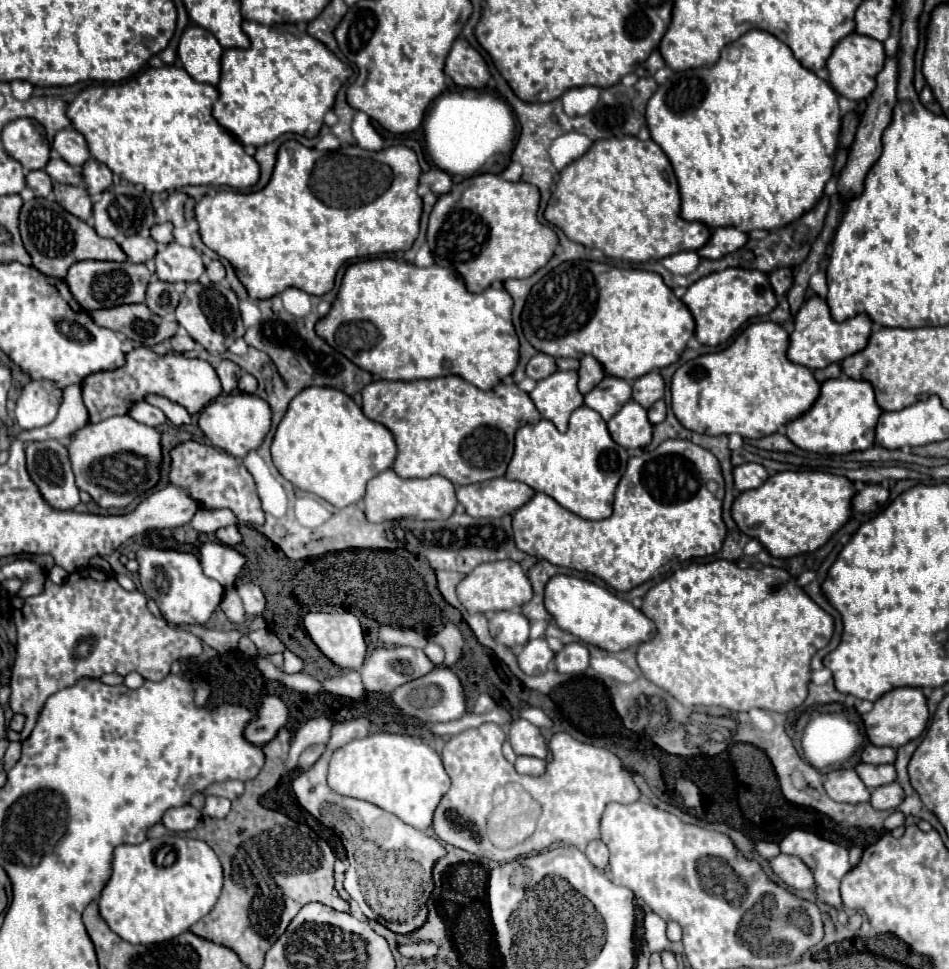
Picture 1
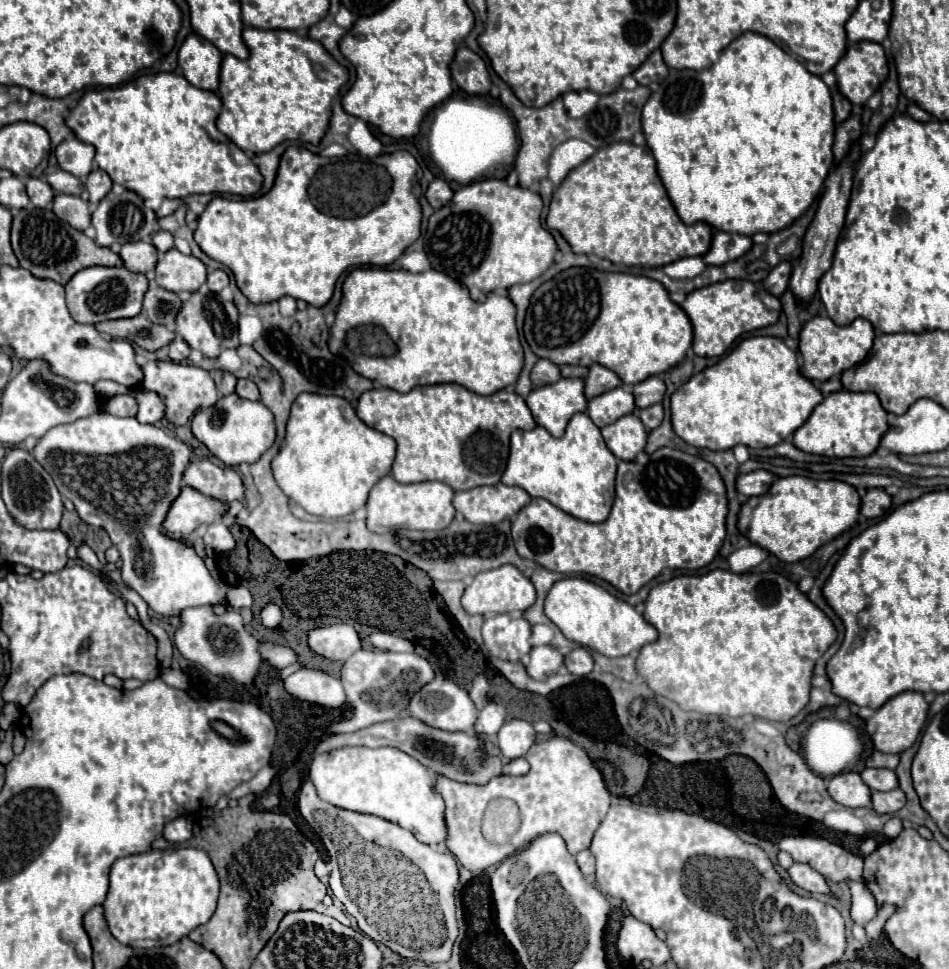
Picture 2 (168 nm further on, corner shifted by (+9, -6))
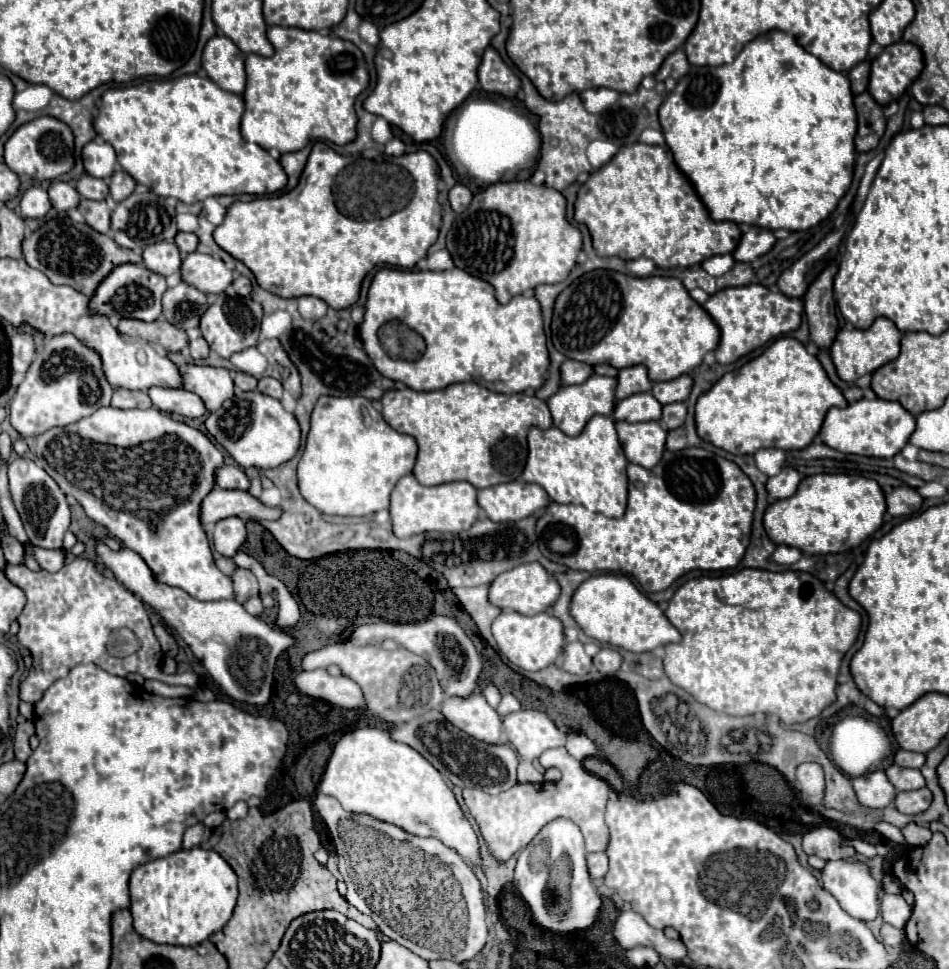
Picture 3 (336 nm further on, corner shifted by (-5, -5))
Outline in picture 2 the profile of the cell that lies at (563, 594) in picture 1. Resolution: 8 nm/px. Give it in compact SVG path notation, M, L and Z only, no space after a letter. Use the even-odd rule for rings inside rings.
M584 578L558 580L546 596L544 610L546 610L546 616L562 630L562 634L568 640L574 640L590 650L610 656L610 658L632 654L632 652L640 650L642 646L658 640L656 628L652 624L648 624L644 620L644 616L640 612L636 612L634 606L612 596L602 586L598 586L590 580L584 580Z

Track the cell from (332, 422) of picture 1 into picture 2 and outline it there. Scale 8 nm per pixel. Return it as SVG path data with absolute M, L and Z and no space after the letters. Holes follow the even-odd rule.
M300 394L292 404L286 442L272 460L272 470L282 492L308 514L344 518L366 504L372 486L390 474L394 456L396 440L366 426L348 400Z

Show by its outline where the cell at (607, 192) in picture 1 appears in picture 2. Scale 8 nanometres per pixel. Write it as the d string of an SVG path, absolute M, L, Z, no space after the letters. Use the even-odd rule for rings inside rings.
M616 142L616 144L604 146L604 148L596 150L596 154L592 158L588 158L578 168L574 168L566 176L566 180L556 188L554 198L552 198L552 204L550 204L550 212L548 212L548 218L546 218L546 224L548 224L548 228L560 230L560 234L568 240L568 244L572 246L572 250L576 254L596 254L596 256L602 256L602 258L614 262L614 264L622 264L626 267L642 266L642 264L648 264L648 266L666 266L666 264L672 264L672 262L676 262L680 258L704 256L704 252L708 252L708 244L712 244L712 236L714 236L712 228L708 224L704 224L704 222L698 222L698 224L688 226L688 224L684 224L680 220L680 216L676 214L676 210L674 210L674 206L672 206L672 202L670 202L670 198L666 194L664 184L662 184L662 180L660 180L660 176L656 172L656 160L654 160L650 148L648 146L636 146L636 144L630 144L630 142Z

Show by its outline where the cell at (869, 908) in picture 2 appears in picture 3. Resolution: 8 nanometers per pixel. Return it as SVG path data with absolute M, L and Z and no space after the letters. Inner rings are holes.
M884 893L880 899L880 915L886 923L902 929L912 913L912 907L904 901L900 893Z

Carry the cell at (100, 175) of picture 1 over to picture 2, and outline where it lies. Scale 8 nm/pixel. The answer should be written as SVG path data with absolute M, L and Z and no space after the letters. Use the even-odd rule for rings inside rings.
M96 168L96 170L92 170L90 176L86 178L86 190L88 190L88 194L90 194L90 198L88 198L90 204L96 206L96 204L112 190L112 180L110 180L110 176L108 176L104 170Z

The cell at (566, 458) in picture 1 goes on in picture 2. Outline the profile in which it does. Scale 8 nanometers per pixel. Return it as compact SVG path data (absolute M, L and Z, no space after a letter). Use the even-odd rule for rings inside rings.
M580 412L572 416L562 438L554 438L542 426L534 430L514 430L502 482L506 486L520 486L530 496L544 498L574 518L604 522L614 502L616 464L618 460L608 450L600 428Z

